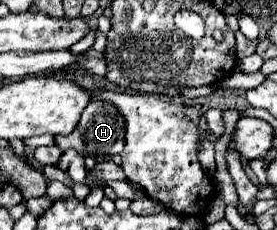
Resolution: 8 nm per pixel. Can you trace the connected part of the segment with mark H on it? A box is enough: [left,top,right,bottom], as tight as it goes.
[54,101,124,159]

